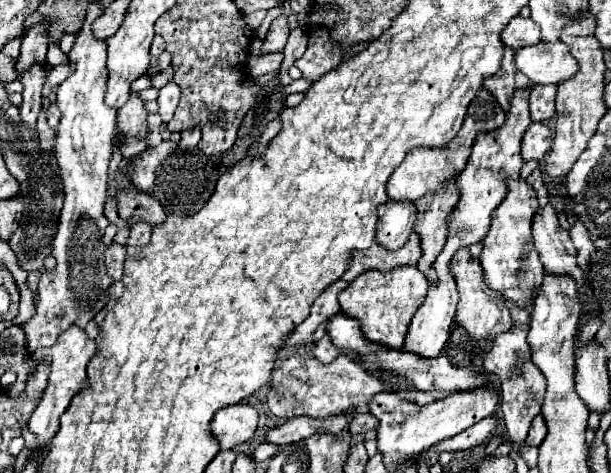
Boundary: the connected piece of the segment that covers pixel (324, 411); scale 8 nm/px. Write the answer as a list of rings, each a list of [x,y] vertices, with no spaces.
[[[293,354],[285,358],[285,362],[277,362],[271,374],[271,390],[267,394],[271,414],[279,418],[295,418],[295,416],[313,416],[313,418],[327,418],[337,416],[351,406],[355,410],[367,410],[367,400],[379,392],[395,392],[395,388],[379,376],[369,374],[361,364],[353,362],[347,356],[339,356],[331,364],[319,364],[315,356]]]

